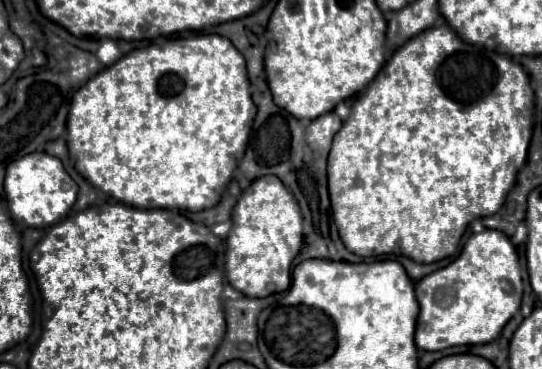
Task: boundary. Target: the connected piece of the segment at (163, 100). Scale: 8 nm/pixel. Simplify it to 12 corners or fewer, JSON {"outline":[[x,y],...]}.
{"outline":[[219,34],[129,52],[69,108],[75,170],[213,208],[255,104]]}

